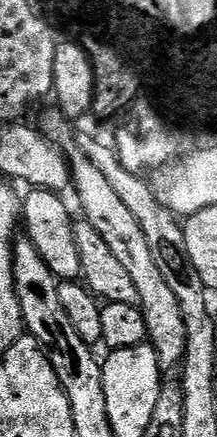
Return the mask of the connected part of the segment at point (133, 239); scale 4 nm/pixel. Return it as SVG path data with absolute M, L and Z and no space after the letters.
M81 151L69 154L70 175L73 192L78 192L78 201L82 204L85 220L90 222L96 231L100 231L100 239L112 247L112 255L120 259L120 263L132 275L132 283L136 283L136 292L140 295L140 308L146 324L146 335L149 344L154 346L158 356L158 364L163 370L177 370L185 359L185 325L180 311L180 303L176 294L168 287L167 280L156 267L152 259L151 248L144 237L140 224L131 211L124 207L124 202L116 195L115 189L104 179L103 172L96 163L92 163L88 155Z

